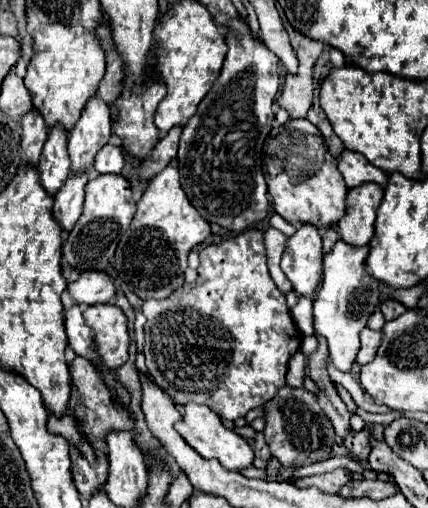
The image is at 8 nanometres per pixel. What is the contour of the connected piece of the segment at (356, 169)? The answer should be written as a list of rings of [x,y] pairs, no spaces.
[[[341,150],[339,154],[339,170],[345,178],[345,184],[349,188],[355,188],[363,182],[377,182],[381,186],[387,184],[387,174],[379,168],[375,168],[367,158],[359,156],[351,150]]]

